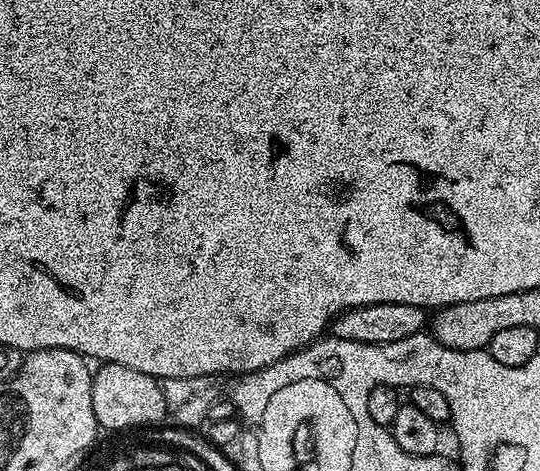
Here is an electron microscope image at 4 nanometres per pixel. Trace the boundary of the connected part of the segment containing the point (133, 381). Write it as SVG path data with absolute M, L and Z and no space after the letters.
M102 363L98 368L101 369L93 372L91 390L91 406L95 406L98 429L110 428L113 432L121 432L124 428L145 428L148 424L160 425L160 420L169 416L165 390L158 377L122 364Z

